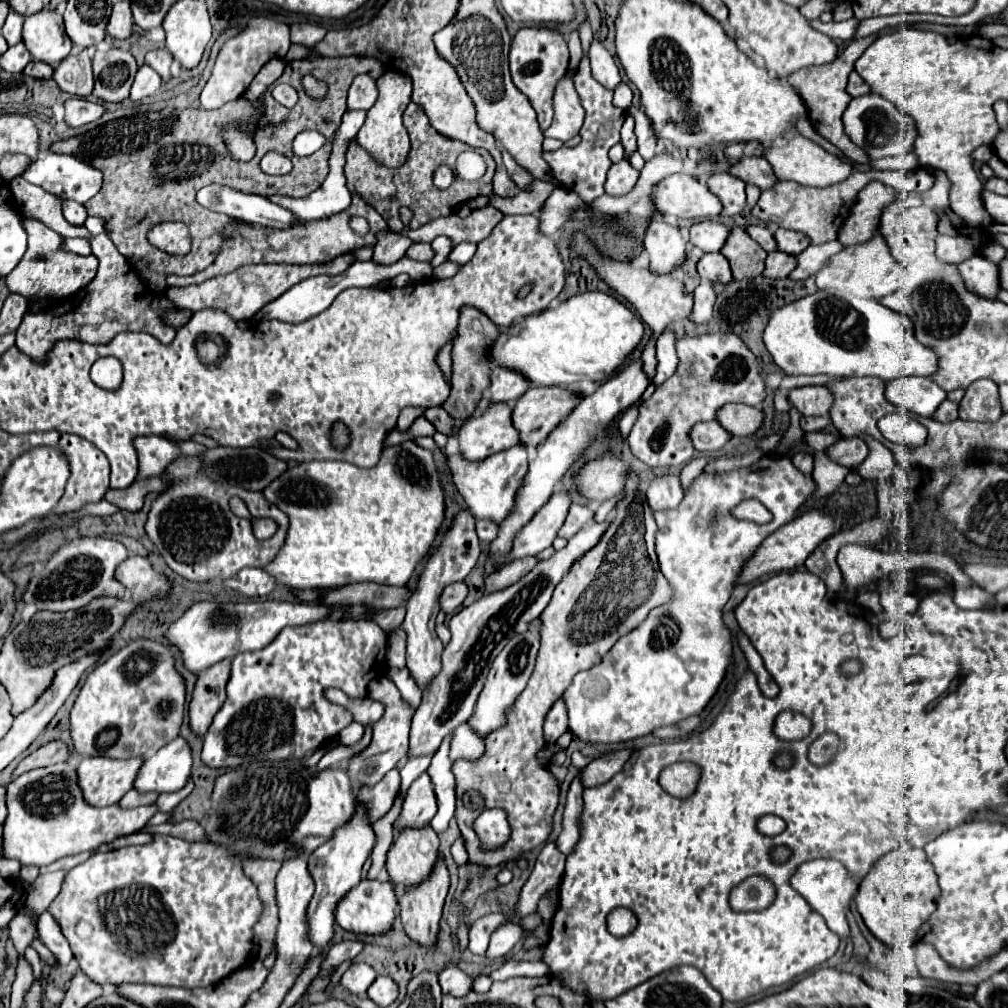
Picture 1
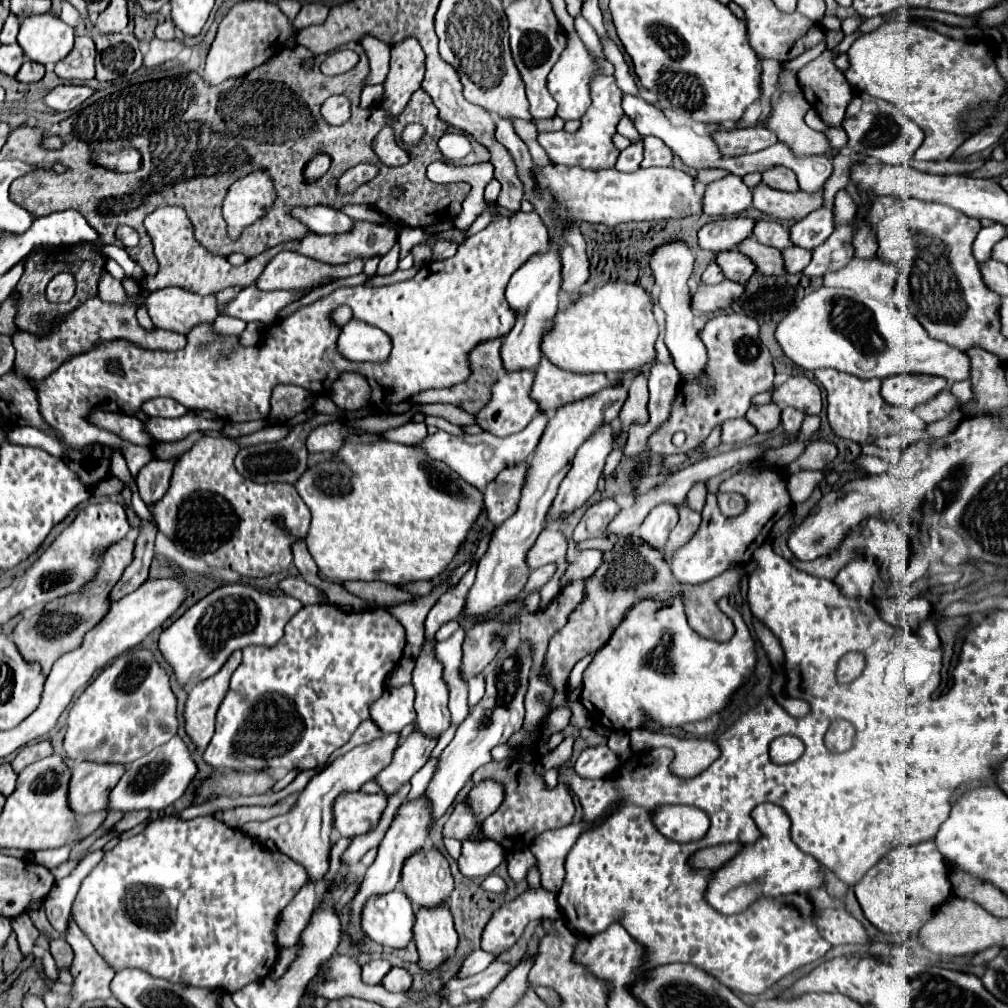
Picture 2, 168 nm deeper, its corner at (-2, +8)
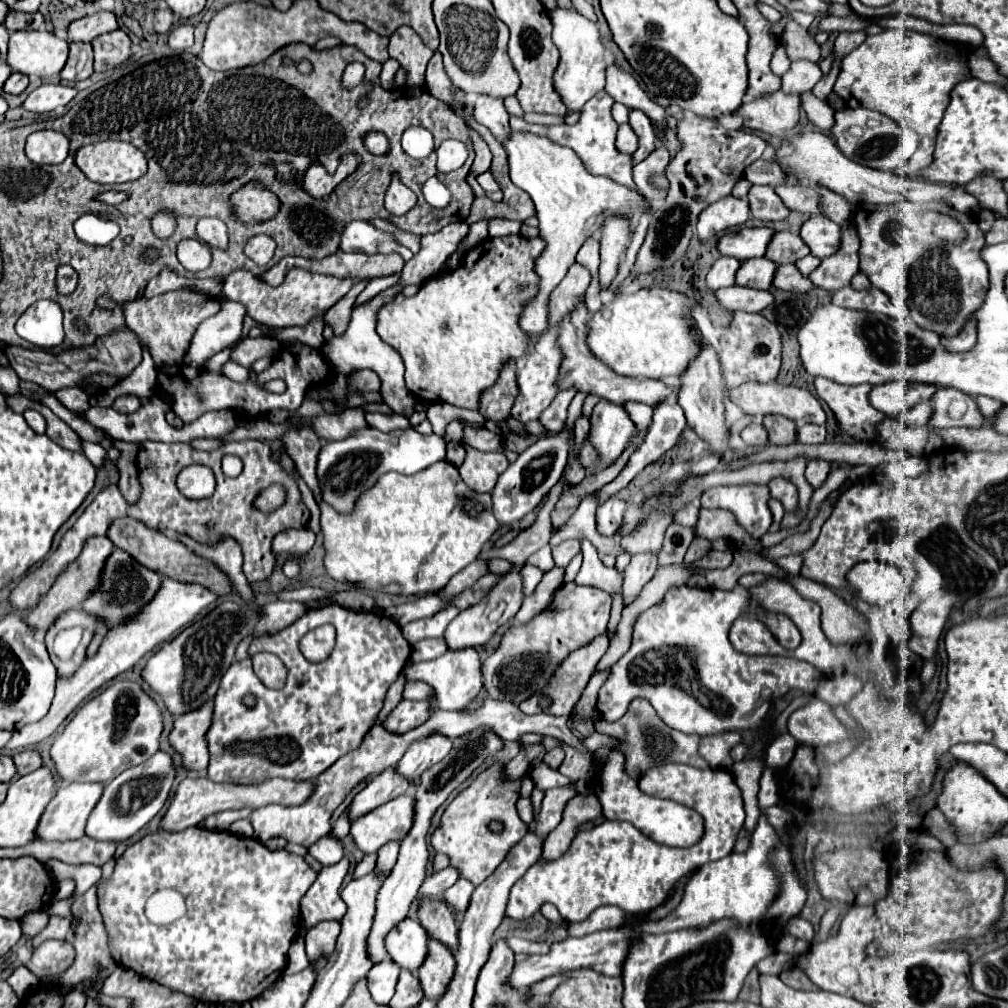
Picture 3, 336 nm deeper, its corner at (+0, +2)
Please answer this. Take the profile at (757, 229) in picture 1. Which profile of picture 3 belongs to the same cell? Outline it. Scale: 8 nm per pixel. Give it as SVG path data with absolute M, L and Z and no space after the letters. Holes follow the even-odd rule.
M776 231L768 243L766 257L774 263L782 263L782 259L802 259L810 253L810 249L802 243L802 239L788 231Z

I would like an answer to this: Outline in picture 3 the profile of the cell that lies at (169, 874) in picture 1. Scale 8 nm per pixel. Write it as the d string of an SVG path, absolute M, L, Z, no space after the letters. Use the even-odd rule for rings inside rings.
M188 827L184 831L156 831L156 833L148 833L142 839L138 839L136 843L132 843L116 861L112 879L102 879L98 881L98 911L102 915L106 933L108 933L108 947L110 947L110 955L112 959L126 967L136 971L138 975L156 981L172 991L180 991L184 995L190 995L192 999L200 1001L200 1003L244 1003L244 1001L252 1001L256 999L266 987L270 987L278 975L282 975L284 967L286 967L286 953L292 945L292 939L298 933L300 927L300 911L298 911L298 903L302 899L302 895L310 889L310 883L314 883L316 873L306 865L304 857L288 853L286 849L280 851L270 851L268 847L264 847L260 841L252 839L252 837L240 837L240 835L232 835L230 831L208 831L204 827Z

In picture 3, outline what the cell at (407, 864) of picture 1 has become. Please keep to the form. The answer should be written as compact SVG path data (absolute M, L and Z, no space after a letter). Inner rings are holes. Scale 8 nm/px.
M422 897L418 903L418 921L432 939L442 941L450 949L458 947L458 923L444 901Z

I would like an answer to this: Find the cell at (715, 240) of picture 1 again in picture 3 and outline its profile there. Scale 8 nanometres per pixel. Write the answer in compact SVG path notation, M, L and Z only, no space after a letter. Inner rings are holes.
M744 227L738 229L734 233L724 233L718 239L718 253L744 253L744 255L736 255L734 259L744 261L744 259L752 259L758 255L766 253L766 243L770 241L770 235L774 231L768 227Z

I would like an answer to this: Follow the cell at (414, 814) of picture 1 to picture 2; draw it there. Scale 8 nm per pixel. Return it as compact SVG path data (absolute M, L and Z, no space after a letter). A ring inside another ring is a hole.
M418 797L416 801L410 801L410 803L404 803L400 805L400 811L396 815L396 819L392 821L390 829L386 831L380 847L378 847L378 857L376 861L366 869L360 885L358 885L358 891L352 899L352 905L350 905L350 923L348 923L348 929L346 929L346 935L350 937L350 943L356 945L356 947L362 947L364 941L366 941L366 933L360 925L360 917L362 917L362 909L366 905L366 901L370 897L378 897L378 895L384 895L384 893L390 893L392 889L398 887L400 883L400 873L402 873L402 867L404 867L404 861L408 857L412 857L412 853L420 851L426 843L426 837L428 837L428 803L424 801L424 797Z

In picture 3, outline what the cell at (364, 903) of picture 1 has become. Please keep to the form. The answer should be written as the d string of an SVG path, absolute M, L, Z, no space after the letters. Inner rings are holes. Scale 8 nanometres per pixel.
M406 917L388 931L384 943L394 963L398 963L402 969L416 971L426 959L428 933L416 919Z

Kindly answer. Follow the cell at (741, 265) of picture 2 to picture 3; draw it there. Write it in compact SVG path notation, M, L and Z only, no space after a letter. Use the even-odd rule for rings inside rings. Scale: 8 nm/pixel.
M766 257L746 259L736 271L736 283L752 289L768 289L772 285L772 277L776 271L776 263Z

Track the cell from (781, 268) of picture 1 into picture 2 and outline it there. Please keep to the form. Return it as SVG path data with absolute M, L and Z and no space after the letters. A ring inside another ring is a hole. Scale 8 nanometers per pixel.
M788 247L782 251L782 255L784 255L784 265L788 273L800 273L812 259L812 251L802 247Z

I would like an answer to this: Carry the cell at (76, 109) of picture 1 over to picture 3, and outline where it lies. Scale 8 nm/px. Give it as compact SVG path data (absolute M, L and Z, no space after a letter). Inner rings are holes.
M42 85L28 95L22 107L32 113L52 113L56 107L66 107L76 95L78 95L78 89L74 87Z

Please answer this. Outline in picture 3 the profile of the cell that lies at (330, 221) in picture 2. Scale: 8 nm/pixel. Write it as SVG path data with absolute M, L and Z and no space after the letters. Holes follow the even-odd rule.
M350 221L344 225L342 235L340 235L340 249L342 251L352 251L352 253L390 253L390 251L400 251L404 261L412 259L412 251L406 247L400 247L392 235L374 229L366 221Z

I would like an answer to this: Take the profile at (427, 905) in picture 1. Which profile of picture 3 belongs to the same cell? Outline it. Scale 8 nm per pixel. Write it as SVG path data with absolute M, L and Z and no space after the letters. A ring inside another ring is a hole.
M430 937L428 955L422 967L418 969L424 995L430 999L440 999L442 991L446 991L446 983L450 983L454 975L454 967L456 967L456 961L454 961L452 951L444 943Z

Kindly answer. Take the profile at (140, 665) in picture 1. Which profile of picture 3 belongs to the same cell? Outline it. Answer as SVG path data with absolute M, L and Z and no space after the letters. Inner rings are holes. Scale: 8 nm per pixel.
M116 681L84 705L80 705L64 731L56 737L50 753L62 779L82 783L108 783L114 775L148 761L160 749L164 731L158 703L136 681Z

